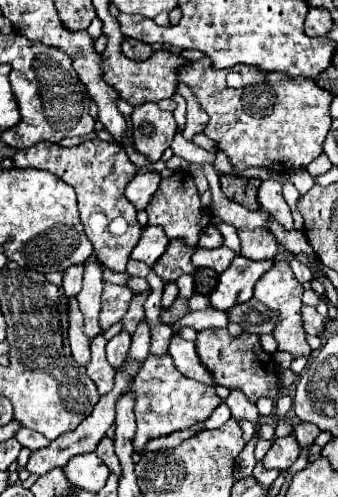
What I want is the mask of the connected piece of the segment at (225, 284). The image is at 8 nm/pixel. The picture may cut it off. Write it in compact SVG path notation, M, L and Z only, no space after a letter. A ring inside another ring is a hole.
M237 255L231 267L219 277L215 291L209 295L211 307L219 311L227 311L235 303L249 301L253 297L255 283L273 267L273 259L253 261Z

